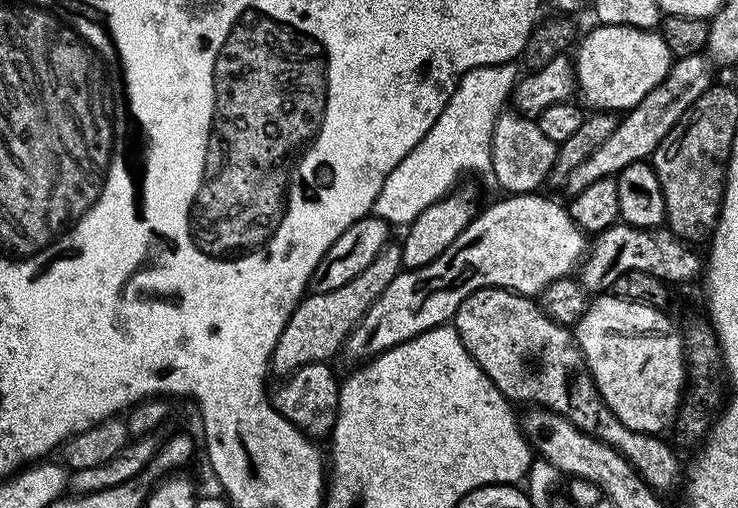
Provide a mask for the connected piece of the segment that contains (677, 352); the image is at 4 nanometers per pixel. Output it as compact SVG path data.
M600 294L597 295L595 299L591 301L591 303L589 303L588 308L582 314L582 318L576 323L576 325L574 325L574 335L576 338L576 345L580 347L582 364L583 367L586 369L587 375L590 377L590 380L591 380L590 375L592 375L592 380L594 383L596 383L595 391L598 393L598 395L600 395L601 398L604 399L604 405L607 406L607 408L609 408L610 411L612 411L613 416L618 417L618 419L620 419L621 422L625 424L625 426L627 426L630 430L634 430L635 432L646 432L649 434L664 434L664 431L666 431L668 427L671 429L673 425L675 425L676 423L676 413L679 412L680 410L680 401L686 392L686 365L684 363L684 337L682 335L681 329L677 327L677 325L676 328L674 325L672 325L672 320L670 317L667 316L668 314L669 313L667 311L661 310L659 308L651 308L650 306L638 306L638 302L626 302L622 298L618 298L617 296L611 294Z

